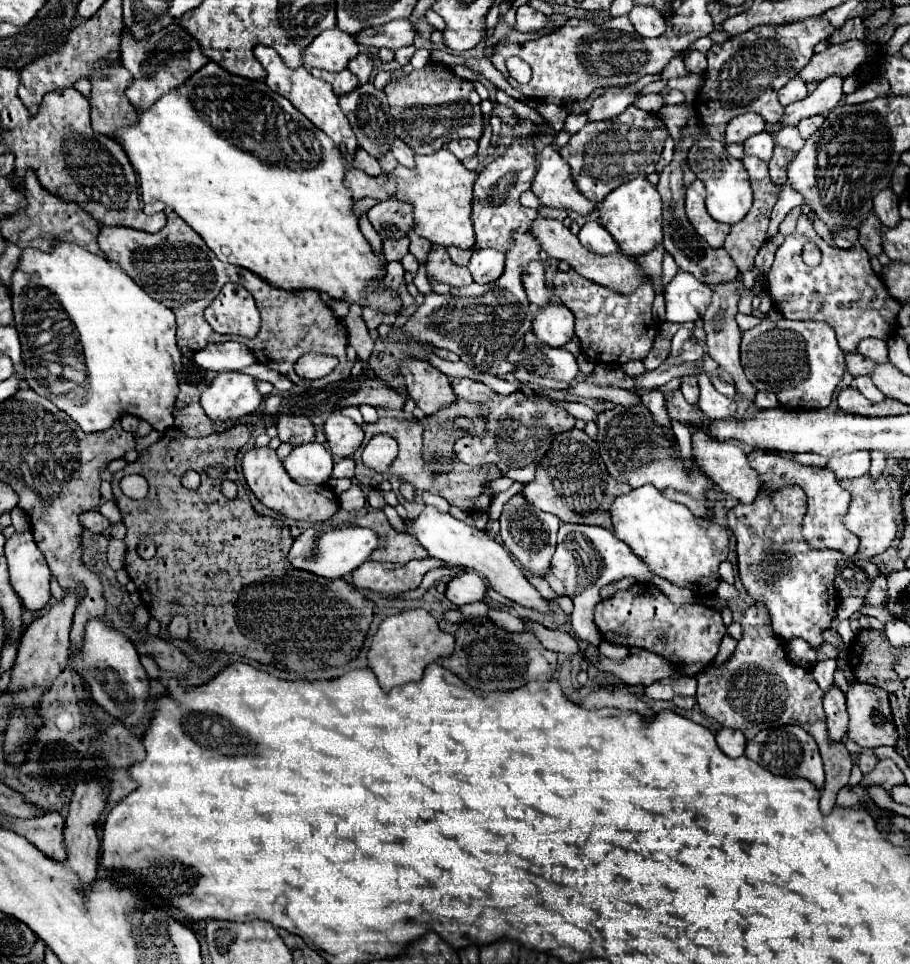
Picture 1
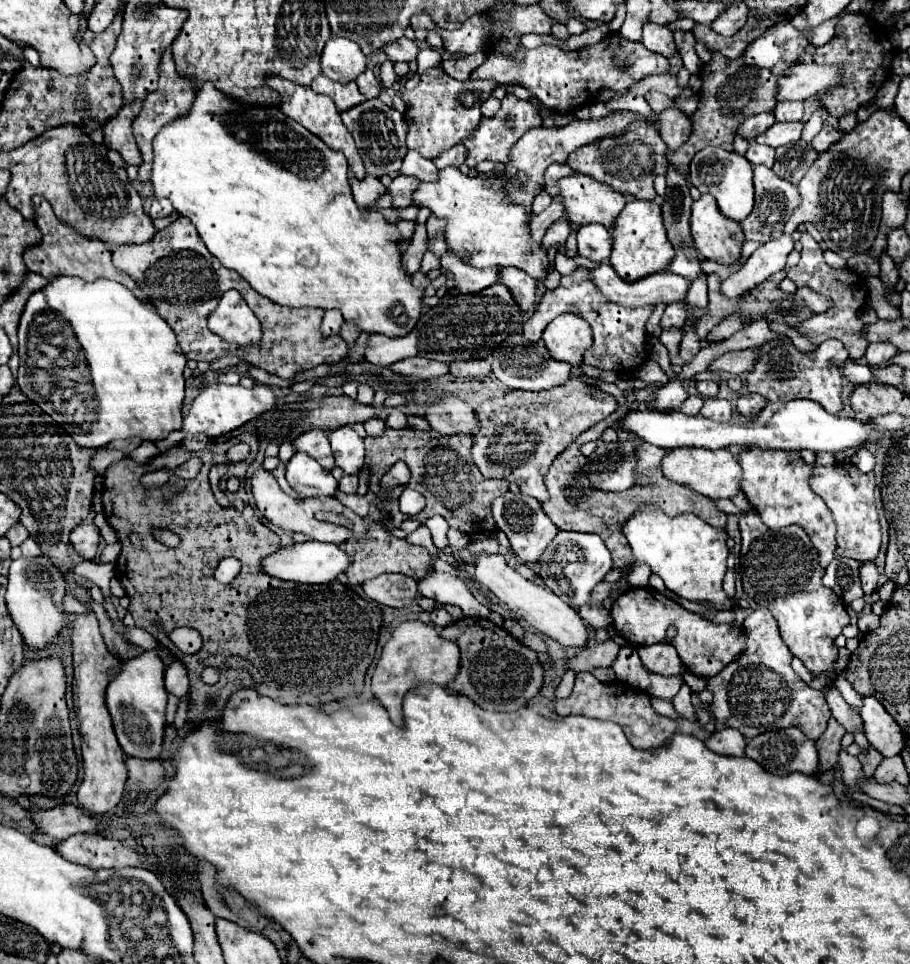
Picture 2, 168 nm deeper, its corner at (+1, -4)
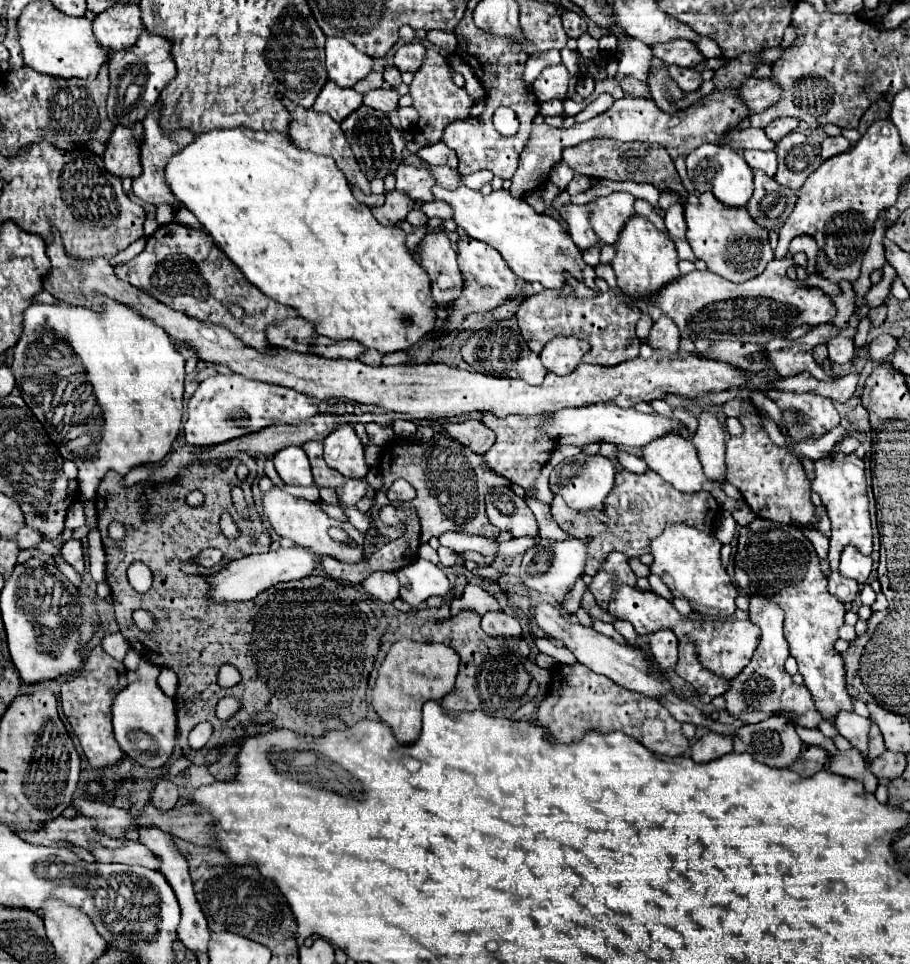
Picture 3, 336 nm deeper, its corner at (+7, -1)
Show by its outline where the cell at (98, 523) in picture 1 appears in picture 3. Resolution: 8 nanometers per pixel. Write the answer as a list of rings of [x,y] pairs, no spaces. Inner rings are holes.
[[[67,540],[61,548],[61,556],[65,558],[65,562],[69,562],[79,574],[83,574],[83,566],[85,566],[85,560],[83,560],[83,546],[79,540]]]

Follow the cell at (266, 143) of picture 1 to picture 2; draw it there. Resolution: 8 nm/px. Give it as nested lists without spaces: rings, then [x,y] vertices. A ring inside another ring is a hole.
[[[205,81],[201,89],[197,89],[197,95],[191,103],[189,113],[175,117],[167,125],[159,129],[159,133],[153,139],[153,171],[151,171],[151,185],[153,185],[153,199],[169,199],[179,211],[179,215],[187,217],[205,247],[211,255],[215,255],[227,269],[237,271],[247,283],[261,293],[263,297],[269,297],[271,301],[277,301],[279,305],[287,307],[321,307],[321,309],[339,309],[345,319],[357,323],[361,331],[371,333],[383,333],[387,337],[401,337],[407,335],[419,315],[421,315],[421,297],[423,289],[417,289],[411,285],[411,277],[401,267],[401,253],[397,249],[399,231],[395,225],[387,223],[381,213],[371,213],[367,209],[359,209],[351,197],[351,187],[347,179],[347,159],[343,153],[327,147],[325,141],[319,141],[313,133],[309,133],[303,125],[295,123],[291,117],[287,117],[279,107],[271,105],[251,105],[243,103],[235,97],[227,97],[223,91],[215,89],[211,81]]]

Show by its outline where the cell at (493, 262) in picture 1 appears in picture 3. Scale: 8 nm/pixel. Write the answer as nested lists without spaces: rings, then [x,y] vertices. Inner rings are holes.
[[[433,232],[427,234],[419,246],[421,266],[431,278],[431,290],[437,304],[453,302],[461,294],[461,270],[457,264],[457,254],[447,240],[447,234]]]

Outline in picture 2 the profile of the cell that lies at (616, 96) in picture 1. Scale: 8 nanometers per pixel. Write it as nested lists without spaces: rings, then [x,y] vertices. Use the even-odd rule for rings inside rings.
[[[655,75],[655,77],[645,77],[641,81],[633,83],[629,89],[625,89],[621,93],[615,93],[615,95],[633,93],[633,95],[643,95],[645,97],[649,91],[659,91],[659,93],[665,93],[665,95],[669,95],[673,99],[681,93],[681,89],[677,87],[677,81],[675,81],[673,75]]]

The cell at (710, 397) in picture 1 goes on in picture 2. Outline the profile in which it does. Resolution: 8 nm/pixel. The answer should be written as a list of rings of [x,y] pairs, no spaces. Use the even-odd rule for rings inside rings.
[[[717,397],[705,399],[705,405],[701,407],[701,415],[719,423],[727,423],[733,417],[733,407],[727,399],[717,399]]]

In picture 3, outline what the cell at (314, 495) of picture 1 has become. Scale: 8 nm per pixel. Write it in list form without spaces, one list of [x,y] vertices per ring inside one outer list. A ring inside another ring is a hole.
[[[273,488],[273,490],[269,490],[267,494],[263,494],[263,510],[265,510],[265,514],[267,514],[269,522],[271,522],[271,528],[273,528],[279,536],[293,540],[297,546],[307,548],[307,550],[311,550],[311,552],[317,554],[317,556],[331,556],[331,558],[337,558],[337,560],[347,562],[347,564],[357,564],[357,562],[361,562],[361,560],[365,558],[365,552],[363,552],[365,536],[363,536],[351,522],[337,522],[337,520],[329,518],[329,516],[327,516],[317,504],[313,504],[313,502],[299,500],[299,498],[287,494],[287,492],[279,490],[279,488]],[[331,526],[343,528],[343,530],[351,536],[351,540],[353,540],[357,546],[355,546],[355,548],[349,548],[347,544],[333,542],[333,540],[329,538],[329,534],[327,534],[327,530],[329,530]]]

